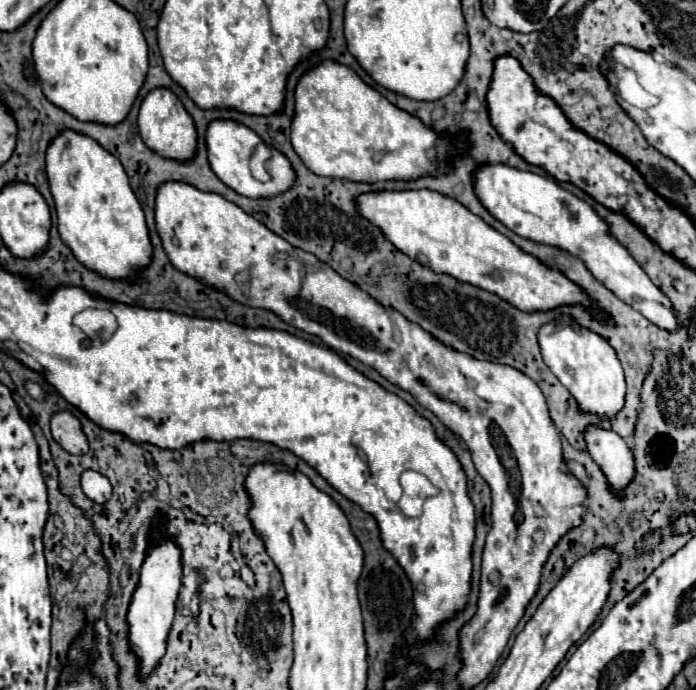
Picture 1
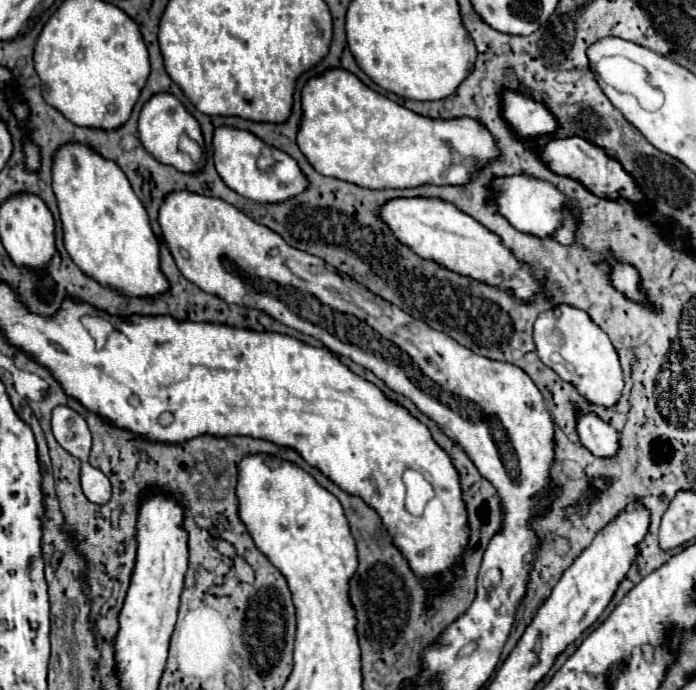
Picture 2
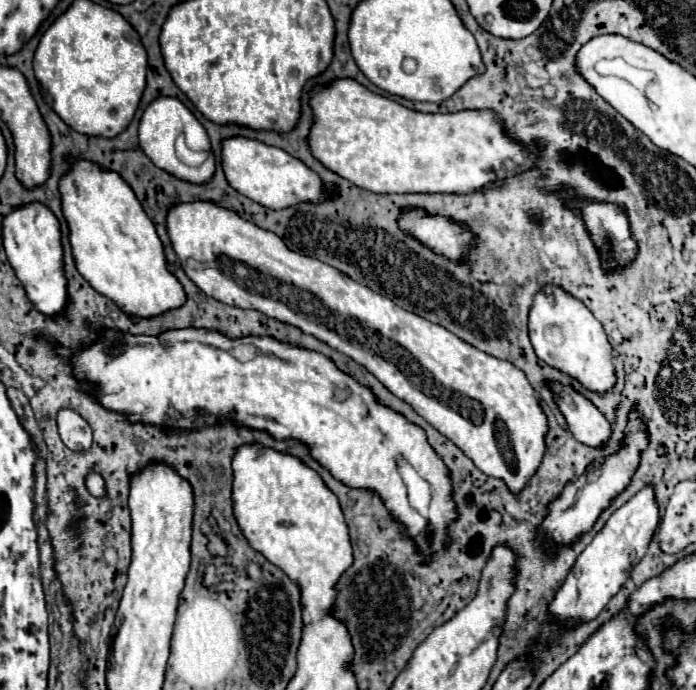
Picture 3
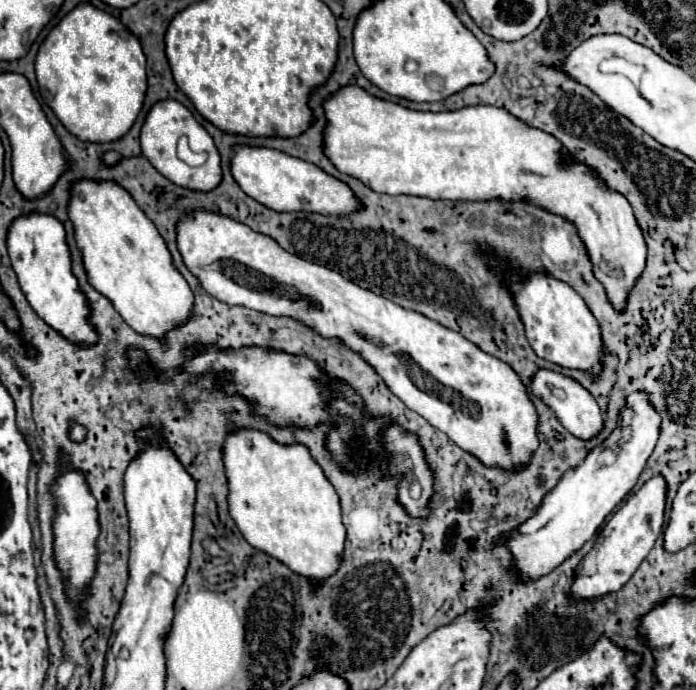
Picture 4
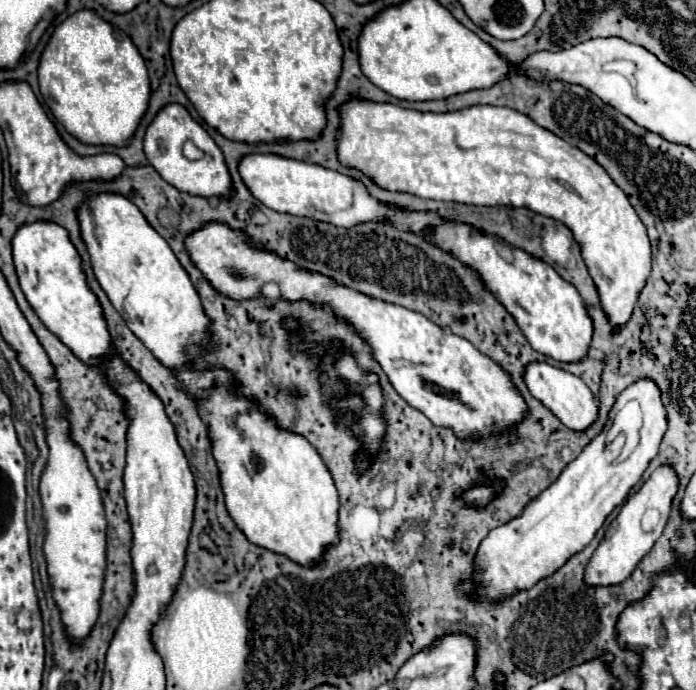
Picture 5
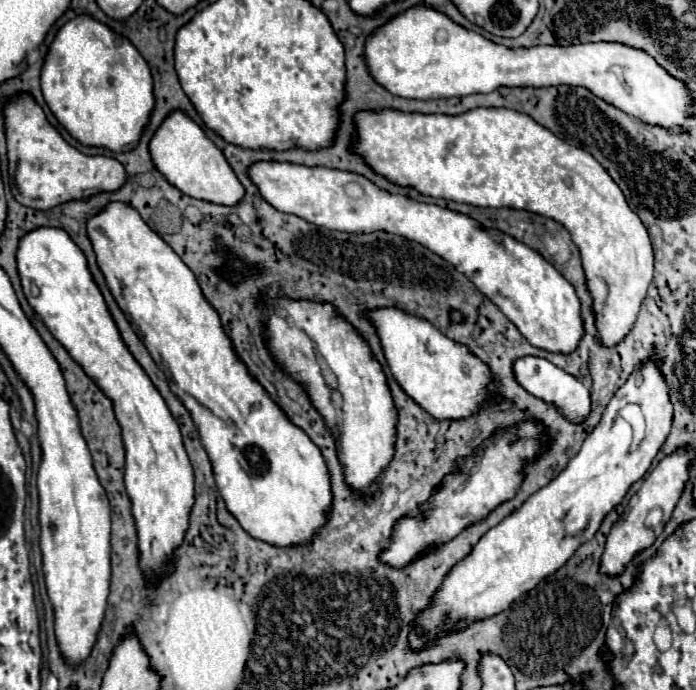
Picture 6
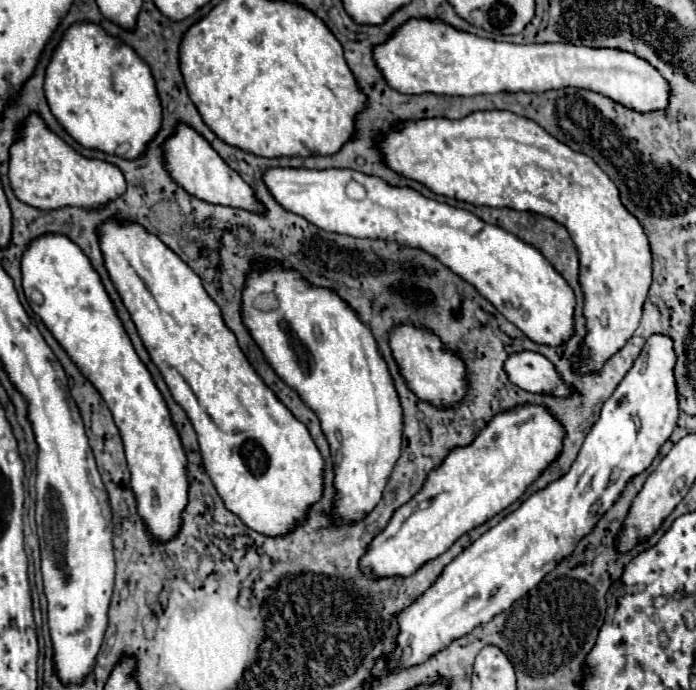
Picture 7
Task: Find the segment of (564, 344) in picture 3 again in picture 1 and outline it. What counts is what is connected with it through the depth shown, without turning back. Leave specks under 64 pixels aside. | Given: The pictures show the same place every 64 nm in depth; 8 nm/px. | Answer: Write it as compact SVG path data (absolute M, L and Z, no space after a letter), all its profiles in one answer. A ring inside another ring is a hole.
M560 316L538 330L538 344L546 366L554 372L554 376L570 390L584 412L596 412L600 416L612 418L624 406L624 370L614 352L614 348L592 332L590 328L580 326L570 316Z

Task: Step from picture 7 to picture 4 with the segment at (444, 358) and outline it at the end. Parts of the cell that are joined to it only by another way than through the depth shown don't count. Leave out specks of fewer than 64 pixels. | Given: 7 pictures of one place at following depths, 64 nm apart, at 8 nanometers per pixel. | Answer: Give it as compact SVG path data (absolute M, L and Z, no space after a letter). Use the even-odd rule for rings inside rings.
M196 210L178 222L178 248L184 256L188 270L200 280L200 284L222 302L248 306L258 312L272 316L292 316L312 326L318 334L330 338L336 336L344 340L354 352L358 352L386 382L386 386L414 412L428 420L434 428L442 430L456 442L462 450L476 454L486 466L500 466L504 470L516 470L530 462L536 442L536 408L528 398L526 386L520 382L518 374L498 358L484 354L476 344L466 340L462 334L432 322L430 318L396 306L394 302L372 294L348 282L334 270L316 266L308 260L296 258L282 250L272 238L254 232L242 222L232 222L230 218L208 214Z

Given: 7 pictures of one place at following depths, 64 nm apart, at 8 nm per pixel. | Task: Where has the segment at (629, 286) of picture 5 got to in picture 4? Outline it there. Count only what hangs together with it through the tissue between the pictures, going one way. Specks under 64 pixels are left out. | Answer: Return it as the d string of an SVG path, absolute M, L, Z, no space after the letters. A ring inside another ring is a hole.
M344 86L344 90L338 90L330 100L326 100L324 110L326 110L326 116L328 116L326 138L324 138L326 156L334 162L334 166L340 172L360 178L366 186L370 186L376 192L384 192L384 194L412 194L412 196L426 196L426 198L432 198L432 200L474 200L474 202L486 202L486 200L526 200L526 202L530 202L530 204L534 204L534 206L538 206L538 208L542 208L542 210L546 210L550 214L566 218L568 222L572 222L576 226L578 236L584 242L588 258L592 262L592 272L598 278L598 282L604 286L608 302L618 312L626 310L628 296L630 296L636 280L640 278L640 274L646 268L646 240L644 240L642 228L636 222L632 206L628 204L628 200L620 192L610 190L606 186L606 182L590 166L580 164L580 162L566 162L566 156L562 152L562 144L552 134L546 134L546 132L542 132L538 128L532 128L524 120L520 120L514 114L510 114L508 110L496 108L496 106L466 106L466 108L460 108L460 110L454 110L454 112L418 112L418 110L402 108L400 104L394 104L394 102L388 102L388 100L372 98L368 92L360 90L358 86Z

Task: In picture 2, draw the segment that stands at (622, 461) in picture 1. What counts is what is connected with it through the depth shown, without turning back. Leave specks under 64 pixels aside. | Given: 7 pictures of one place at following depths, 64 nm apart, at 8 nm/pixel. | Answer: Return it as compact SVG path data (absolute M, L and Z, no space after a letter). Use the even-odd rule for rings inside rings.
M574 412L576 434L580 444L586 446L594 456L612 456L618 450L618 432L594 412Z

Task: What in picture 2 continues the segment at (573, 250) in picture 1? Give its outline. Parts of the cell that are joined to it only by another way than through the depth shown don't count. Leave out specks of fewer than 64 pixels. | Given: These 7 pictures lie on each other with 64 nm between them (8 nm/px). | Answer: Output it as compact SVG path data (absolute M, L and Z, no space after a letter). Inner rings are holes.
M524 174L520 176L510 176L510 178L500 178L492 182L492 188L496 190L496 202L500 206L500 212L522 232L530 232L536 236L554 236L558 242L562 244L572 244L574 234L576 234L576 220L574 214L578 212L568 212L564 210L564 196L556 194L556 190L552 190L552 184L548 182L540 182L536 178L528 178ZM614 264L612 284L614 284L622 294L628 294L628 298L642 298L638 282L640 282L640 276L636 274L636 270L632 270L632 266Z

